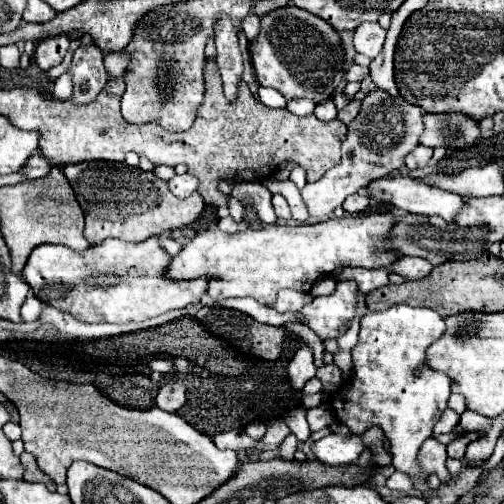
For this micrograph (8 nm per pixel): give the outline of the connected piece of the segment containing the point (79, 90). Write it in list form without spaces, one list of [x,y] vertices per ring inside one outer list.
[[[79,45],[75,49],[69,73],[73,75],[73,103],[85,105],[93,101],[105,87],[109,75],[103,65],[103,51],[97,45]]]

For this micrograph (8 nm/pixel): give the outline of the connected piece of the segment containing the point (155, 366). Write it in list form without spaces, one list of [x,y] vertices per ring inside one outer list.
[[[156,358],[152,360],[148,365],[151,371],[156,371],[163,375],[171,373],[174,369],[171,360],[167,358]]]

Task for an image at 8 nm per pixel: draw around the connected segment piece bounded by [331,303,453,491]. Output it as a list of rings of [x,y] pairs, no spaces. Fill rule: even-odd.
[[[405,303],[393,305],[387,311],[377,311],[377,313],[367,313],[361,319],[361,331],[359,331],[359,341],[353,347],[353,379],[343,385],[343,389],[333,397],[331,407],[339,423],[345,423],[355,435],[363,433],[365,429],[377,425],[385,431],[387,439],[391,441],[391,455],[393,455],[393,465],[397,471],[405,471],[415,479],[415,485],[419,491],[427,491],[427,481],[421,469],[417,467],[417,451],[423,445],[425,439],[431,437],[433,425],[439,421],[441,413],[447,409],[447,399],[451,395],[451,379],[445,373],[433,371],[427,367],[425,351],[429,345],[433,345],[441,335],[445,333],[445,321],[443,317],[429,309],[429,307],[411,307]]]

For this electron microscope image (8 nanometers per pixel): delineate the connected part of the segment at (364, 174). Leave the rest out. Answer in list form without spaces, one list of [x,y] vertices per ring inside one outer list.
[[[383,89],[369,91],[361,101],[359,115],[347,125],[347,135],[341,143],[341,163],[329,169],[319,181],[307,183],[301,189],[309,213],[329,215],[349,195],[367,187],[373,179],[383,179],[385,175],[401,167],[407,153],[411,153],[419,145],[419,137],[423,131],[423,115],[425,111],[421,107],[407,103],[399,95],[393,97]]]

